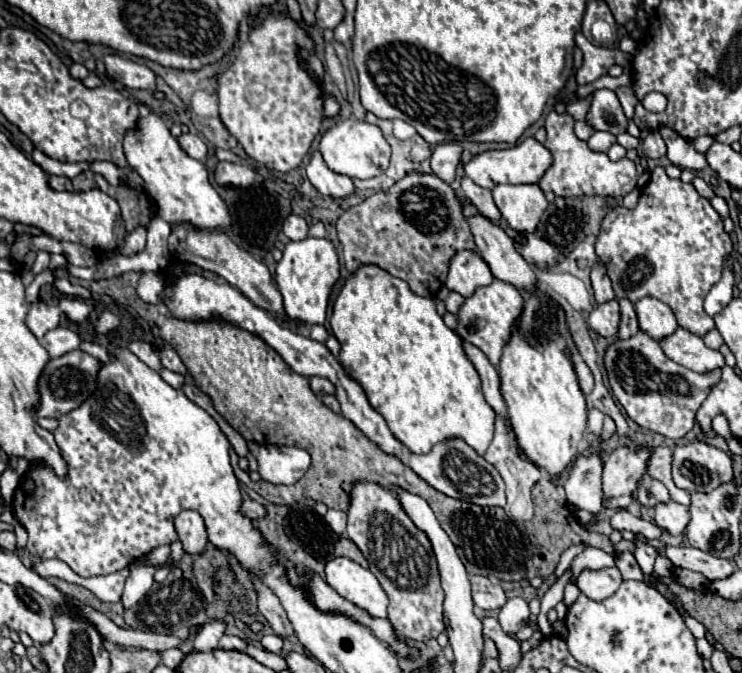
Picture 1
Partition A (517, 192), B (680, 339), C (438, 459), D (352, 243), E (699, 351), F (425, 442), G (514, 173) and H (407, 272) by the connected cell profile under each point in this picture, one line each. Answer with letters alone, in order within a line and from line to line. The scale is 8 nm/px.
A
B E
C
D H
F
G

